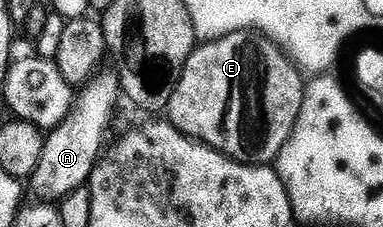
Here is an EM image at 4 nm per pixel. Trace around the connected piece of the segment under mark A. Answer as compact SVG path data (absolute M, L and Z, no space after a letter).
M101 73L81 92L76 96L75 106L68 118L45 135L43 157L39 157L39 165L31 176L33 191L38 195L38 200L61 201L57 199L79 190L80 187L82 190L88 184L89 174L96 167L97 160L103 154L103 148L106 146L105 126L108 125L117 105L117 95L119 99L122 94L121 84L116 74Z

